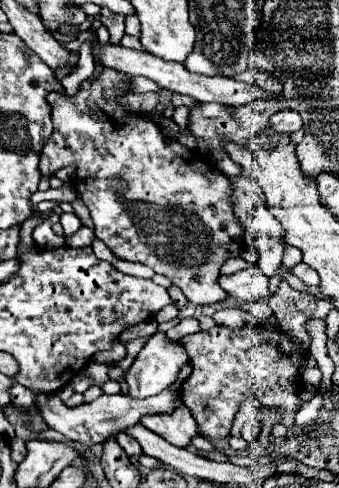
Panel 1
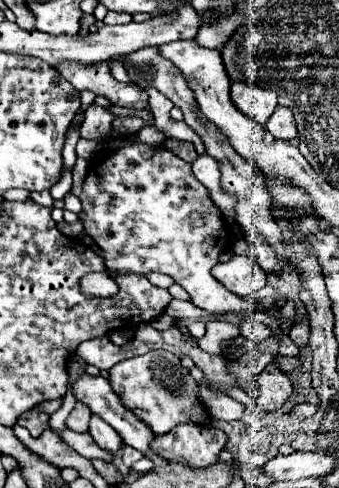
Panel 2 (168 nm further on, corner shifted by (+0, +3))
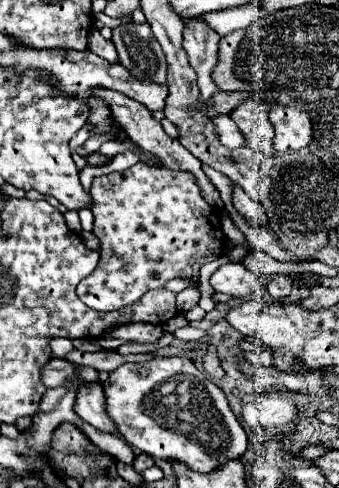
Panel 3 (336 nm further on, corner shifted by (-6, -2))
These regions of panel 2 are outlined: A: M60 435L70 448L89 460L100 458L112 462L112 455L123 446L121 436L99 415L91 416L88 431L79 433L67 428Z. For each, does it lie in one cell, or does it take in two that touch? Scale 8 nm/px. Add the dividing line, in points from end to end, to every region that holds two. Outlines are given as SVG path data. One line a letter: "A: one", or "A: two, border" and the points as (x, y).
A: two, border (89, 431), (92, 439), (111, 455)

